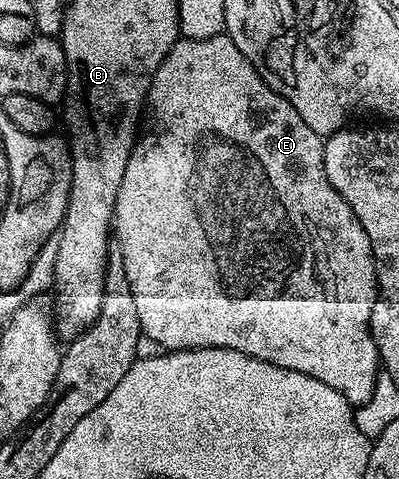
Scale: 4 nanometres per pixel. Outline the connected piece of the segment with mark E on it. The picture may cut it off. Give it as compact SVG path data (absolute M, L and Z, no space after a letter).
M227 34L215 35L209 39L181 38L172 46L168 56L161 61L160 68L152 76L152 83L148 87L146 110L142 115L142 130L137 134L136 142L132 144L132 151L126 161L126 173L122 173L122 185L118 185L118 197L116 198L116 208L112 214L112 222L114 224L114 243L115 246L122 249L122 265L126 265L126 281L130 281L130 293L134 293L134 306L138 309L141 332L146 337L151 337L153 341L158 341L158 345L162 345L165 352L193 351L207 347L234 349L238 353L258 357L258 361L266 361L270 365L278 365L282 369L294 369L298 373L306 373L306 377L314 377L314 381L322 381L322 385L330 385L330 389L338 389L338 393L342 393L342 397L346 397L346 401L353 405L370 401L370 397L374 393L374 385L382 371L380 354L374 345L372 331L368 327L370 313L374 313L374 301L378 294L376 262L372 256L370 237L366 233L366 229L362 229L358 217L354 217L348 202L336 192L334 185L330 185L330 181L326 177L324 139L318 133L314 133L314 129L310 129L310 125L306 125L306 121L302 121L302 117L298 117L298 109L294 109L294 105L290 105L290 101L286 101L286 97L274 93L274 89L270 89L270 85L266 85L266 81L262 81L262 77L256 72L254 65L240 52L238 45L234 45L234 41L228 38Z

